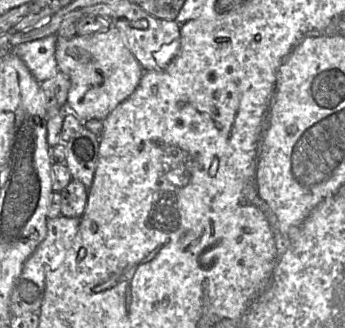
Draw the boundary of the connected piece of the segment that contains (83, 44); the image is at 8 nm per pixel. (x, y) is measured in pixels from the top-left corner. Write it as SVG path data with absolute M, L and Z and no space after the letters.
M114 25L106 31L92 35L76 35L71 39L58 36L56 43L56 60L59 71L65 73L71 81L67 103L71 109L85 120L105 120L120 103L135 91L144 74L140 63L127 47L120 31Z

